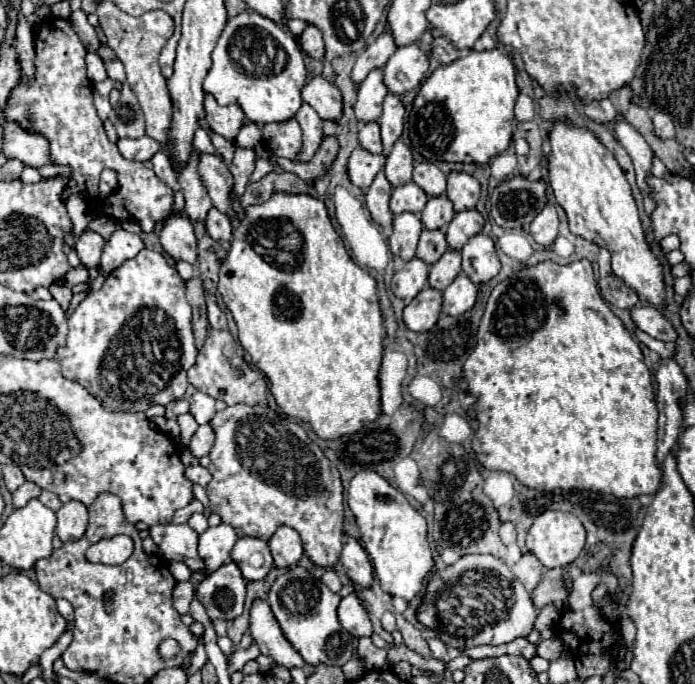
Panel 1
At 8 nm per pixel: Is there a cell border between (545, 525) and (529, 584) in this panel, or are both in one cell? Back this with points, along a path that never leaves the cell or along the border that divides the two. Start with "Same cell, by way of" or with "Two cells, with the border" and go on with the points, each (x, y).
Two cells, with the border (526, 551), (530, 551), (536, 556), (544, 569)

